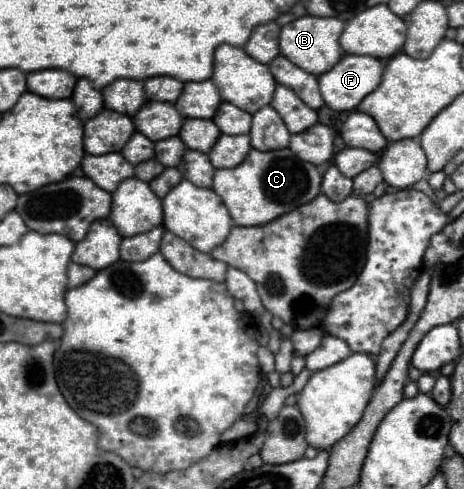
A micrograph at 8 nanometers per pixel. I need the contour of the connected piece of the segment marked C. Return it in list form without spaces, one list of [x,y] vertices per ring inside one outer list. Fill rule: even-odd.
[[[289,148],[271,150],[271,152],[251,150],[249,156],[245,158],[245,162],[241,162],[239,166],[215,170],[213,190],[221,196],[221,200],[225,202],[225,206],[227,206],[227,210],[237,226],[263,226],[263,224],[269,224],[287,212],[311,202],[321,192],[321,174],[319,174],[315,164],[299,160],[293,154],[293,150],[289,150]]]

